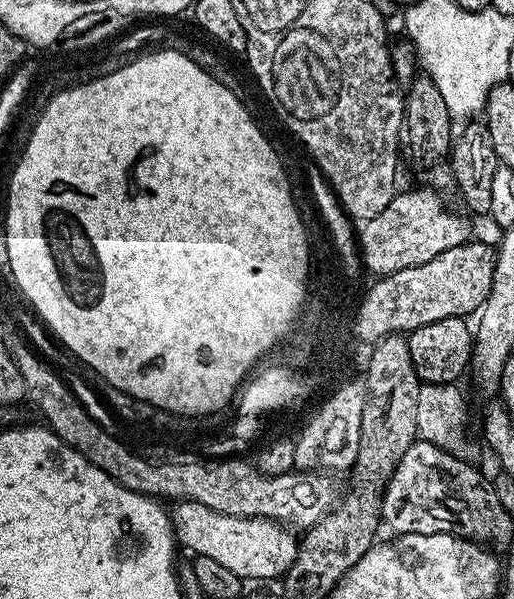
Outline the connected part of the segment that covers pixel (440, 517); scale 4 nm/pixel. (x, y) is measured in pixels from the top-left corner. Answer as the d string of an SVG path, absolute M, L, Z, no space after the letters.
M422 438L409 446L401 465L384 489L381 517L384 525L392 528L394 535L447 535L457 530L457 536L461 538L461 526L457 526L457 518L453 518L456 486L461 486L461 474L475 474L480 469L457 456L454 451L445 450Z

